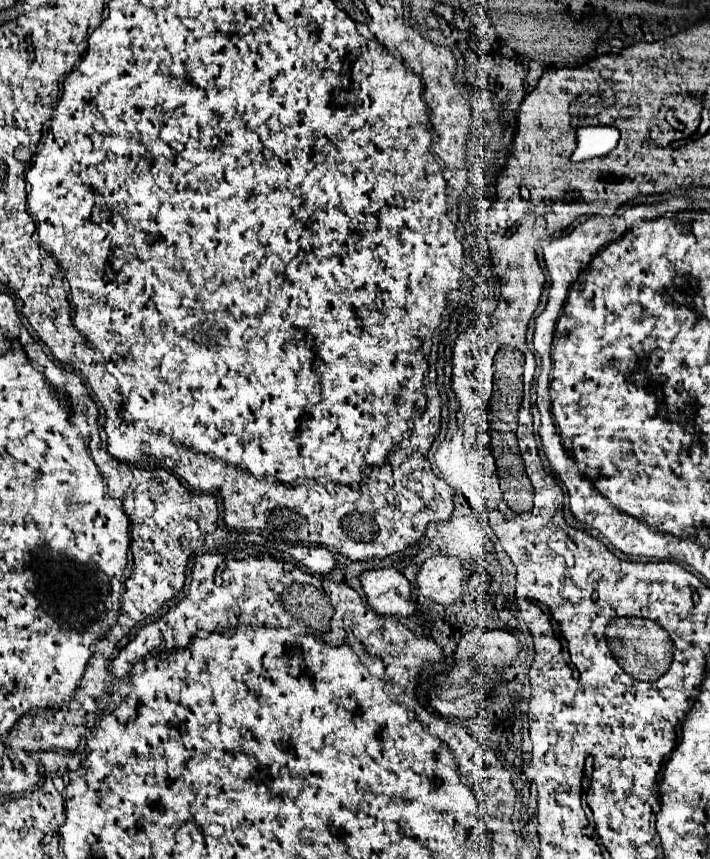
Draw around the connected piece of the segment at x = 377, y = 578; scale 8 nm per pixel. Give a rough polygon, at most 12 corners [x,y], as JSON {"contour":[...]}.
{"contour":[[365,571],[369,605],[391,617],[417,613],[411,583],[399,571]]}

